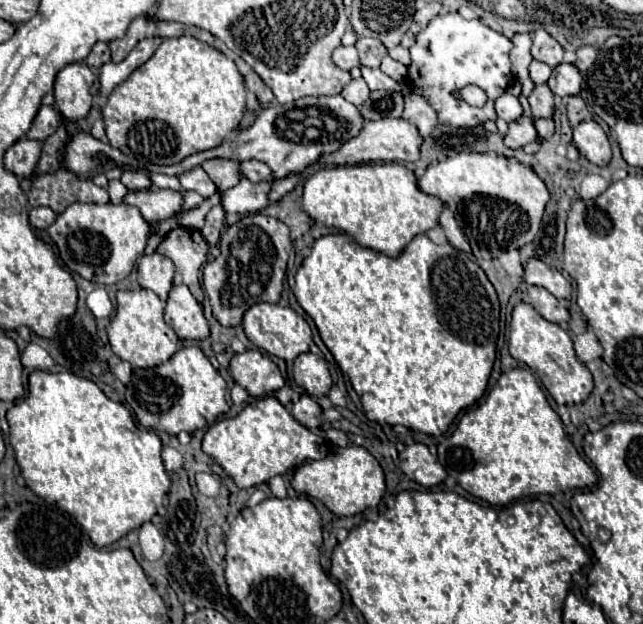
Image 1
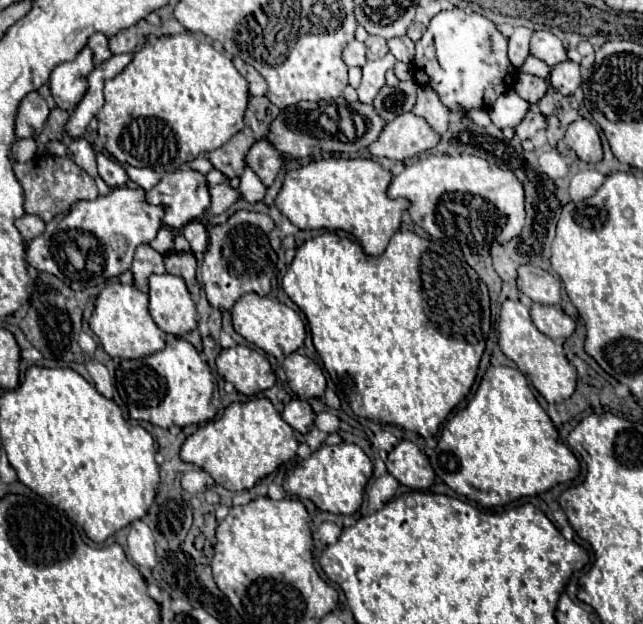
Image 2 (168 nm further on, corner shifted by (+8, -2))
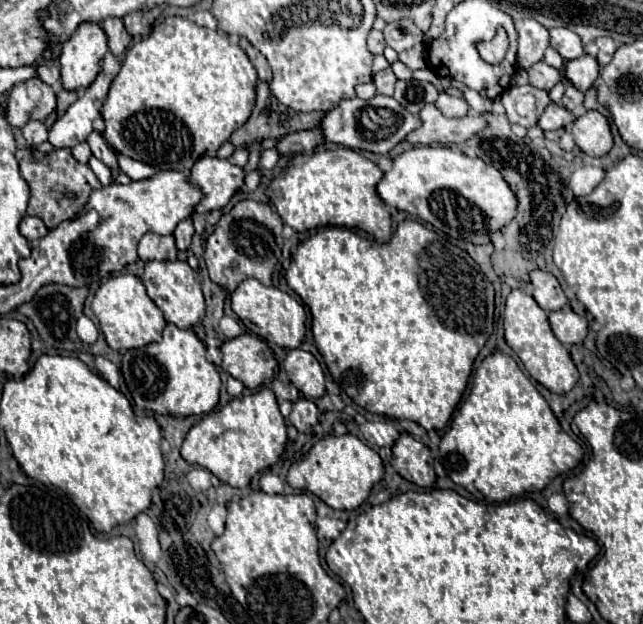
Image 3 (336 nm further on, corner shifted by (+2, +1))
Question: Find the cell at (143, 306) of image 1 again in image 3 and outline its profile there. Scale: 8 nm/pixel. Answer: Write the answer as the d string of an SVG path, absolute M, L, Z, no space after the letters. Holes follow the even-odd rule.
M118 275L108 279L94 295L92 311L98 317L102 333L108 345L116 351L124 349L138 349L142 345L154 343L162 339L162 329L166 327L166 319L162 317L160 309L148 297L144 283L134 275Z

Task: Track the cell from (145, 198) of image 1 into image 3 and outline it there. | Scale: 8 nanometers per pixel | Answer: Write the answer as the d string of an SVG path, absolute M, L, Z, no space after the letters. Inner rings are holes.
M202 157L194 163L188 181L198 187L204 197L196 205L196 213L208 213L214 209L222 209L230 197L242 187L244 171L242 167L232 165L228 159L218 157Z

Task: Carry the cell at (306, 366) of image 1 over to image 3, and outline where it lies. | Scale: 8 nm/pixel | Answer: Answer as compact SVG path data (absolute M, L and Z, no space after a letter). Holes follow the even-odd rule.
M292 349L284 361L290 381L308 399L318 399L324 395L324 371L318 359L302 349Z

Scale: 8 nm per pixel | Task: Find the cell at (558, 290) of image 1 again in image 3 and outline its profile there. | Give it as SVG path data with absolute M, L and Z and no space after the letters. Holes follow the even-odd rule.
M534 269L530 273L530 281L534 285L534 299L544 311L558 311L568 303L558 279L552 273Z

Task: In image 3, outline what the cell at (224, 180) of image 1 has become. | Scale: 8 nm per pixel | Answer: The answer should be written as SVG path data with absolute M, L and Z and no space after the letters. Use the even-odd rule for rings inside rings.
M266 83L256 85L256 107L252 117L232 133L230 143L236 149L252 149L254 141L262 139L278 139L294 131L312 129L318 125L322 113L298 113L286 105L282 105L268 89Z

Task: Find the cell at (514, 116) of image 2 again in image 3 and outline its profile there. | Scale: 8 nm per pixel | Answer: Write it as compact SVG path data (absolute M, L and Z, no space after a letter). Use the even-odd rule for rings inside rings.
M516 85L506 89L500 97L506 117L510 123L522 125L526 129L534 127L546 105L550 105L550 97L546 91L536 89L532 85Z

